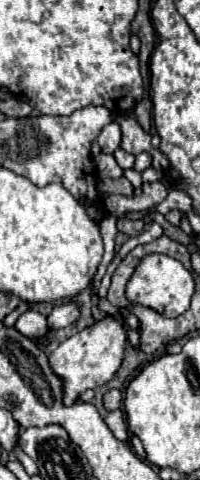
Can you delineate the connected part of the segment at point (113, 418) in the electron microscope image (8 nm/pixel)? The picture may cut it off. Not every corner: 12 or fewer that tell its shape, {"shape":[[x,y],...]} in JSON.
{"shape":[[122,410],[108,412],[106,424],[118,440],[128,440]]}

